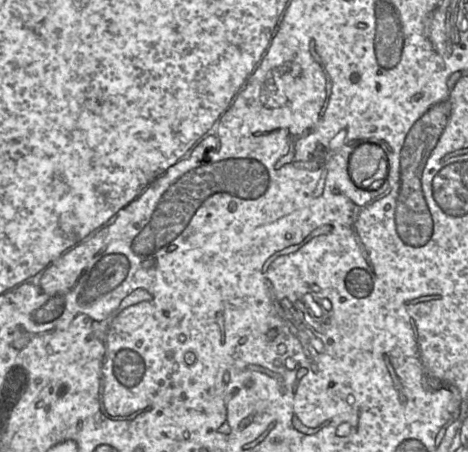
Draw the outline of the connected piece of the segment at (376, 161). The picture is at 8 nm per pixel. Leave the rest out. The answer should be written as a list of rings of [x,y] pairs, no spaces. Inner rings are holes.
[[[363,143],[352,152],[349,158],[349,176],[361,189],[373,189],[382,184],[388,170],[388,157],[378,144]]]

